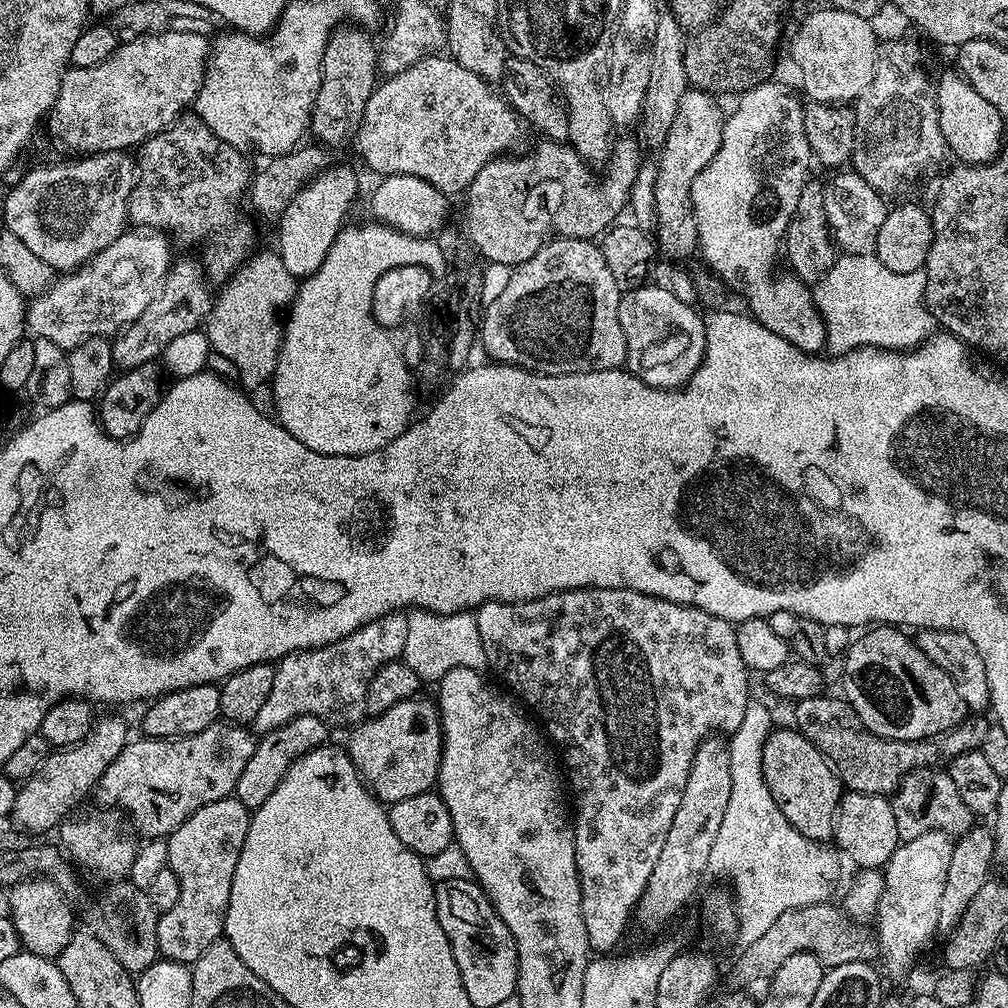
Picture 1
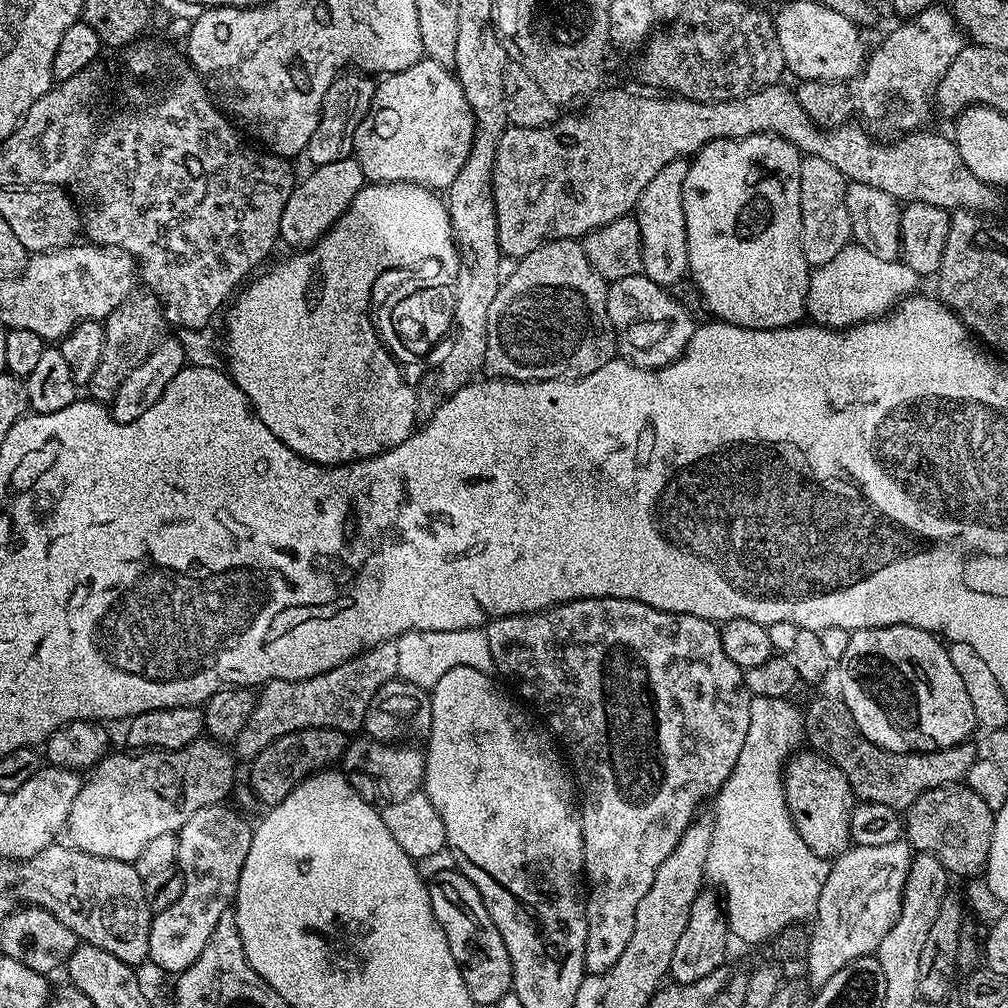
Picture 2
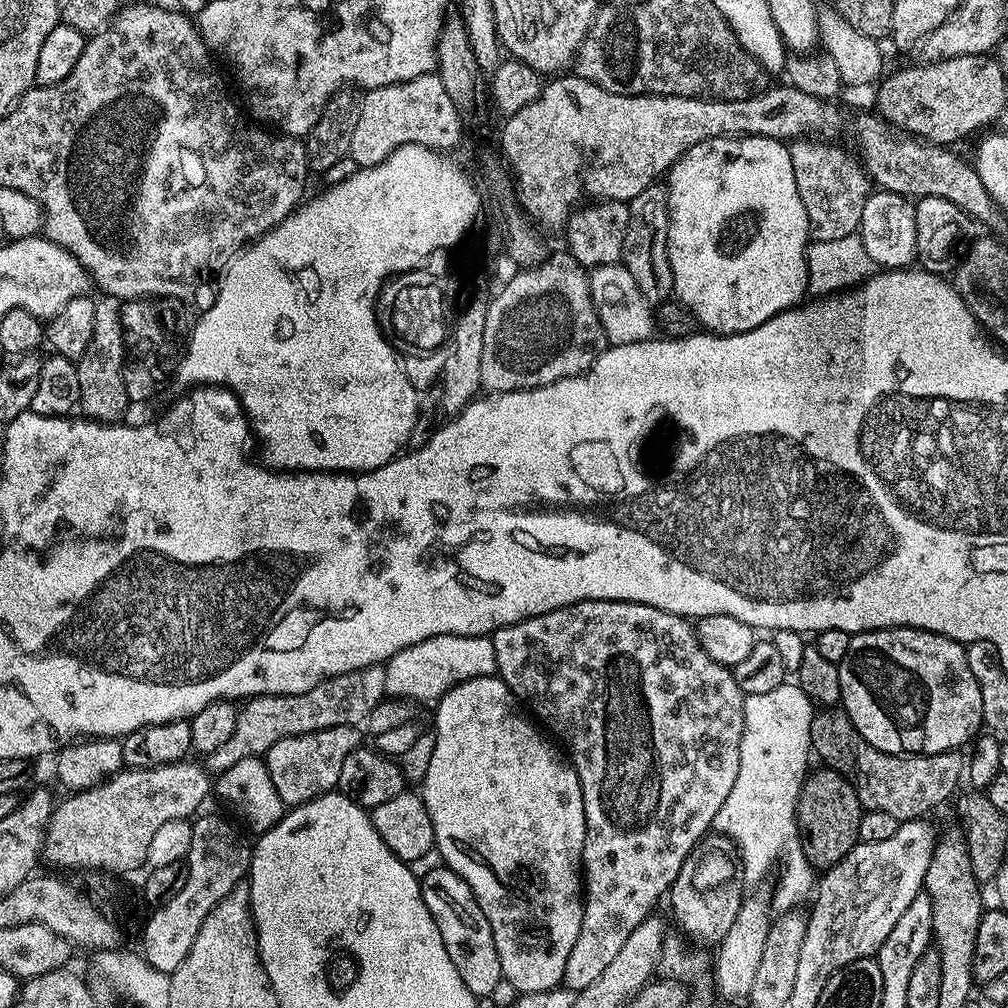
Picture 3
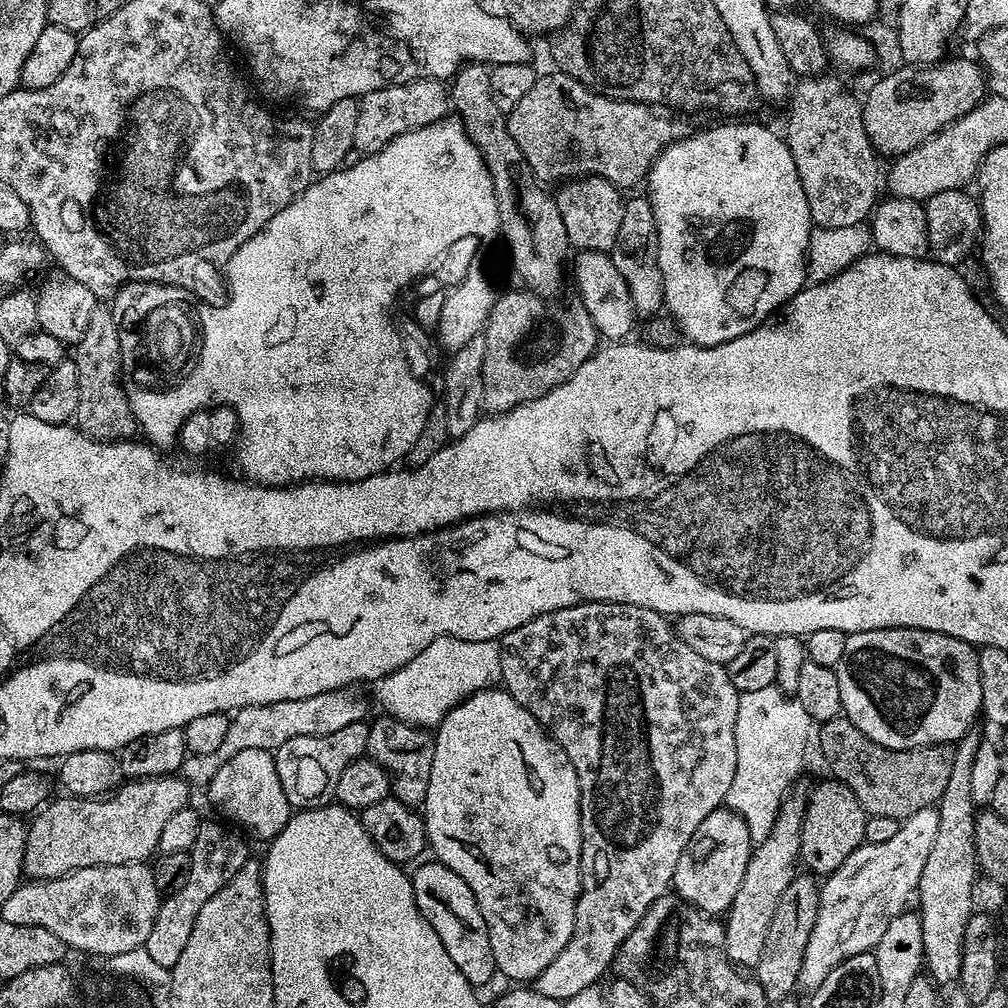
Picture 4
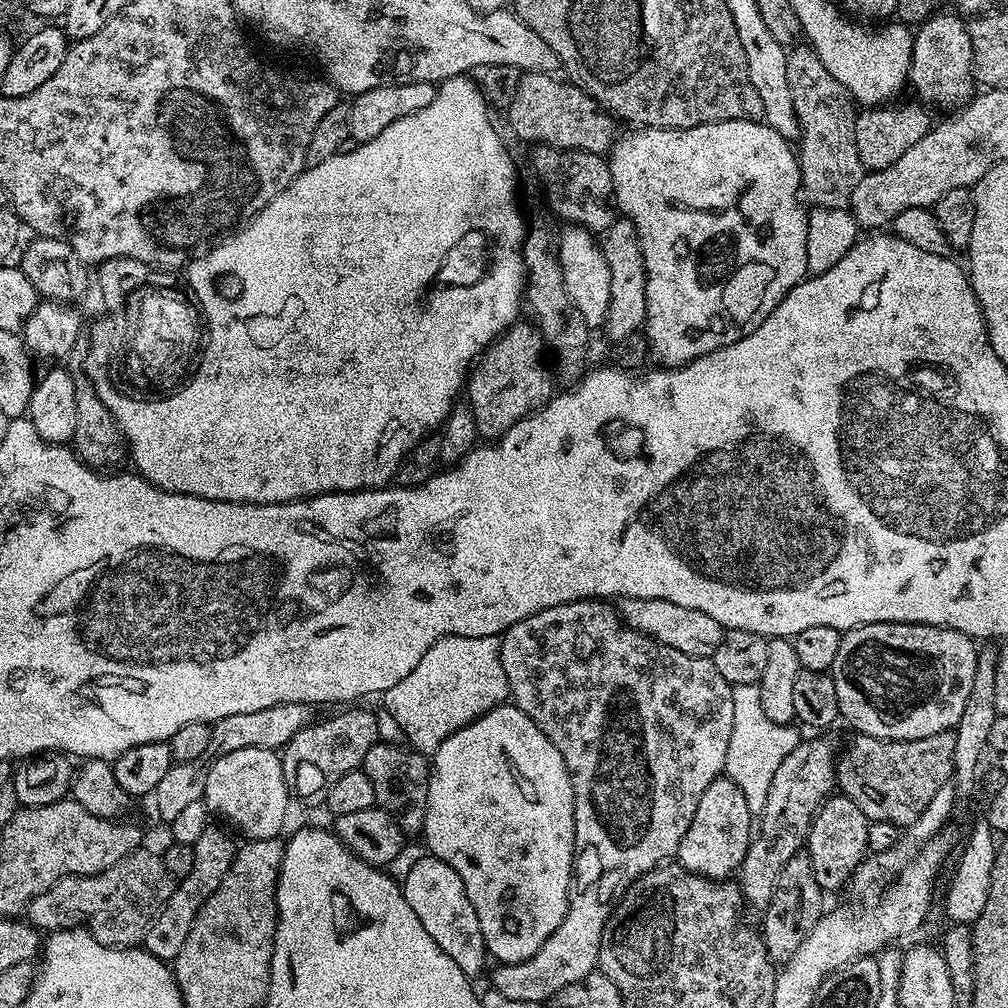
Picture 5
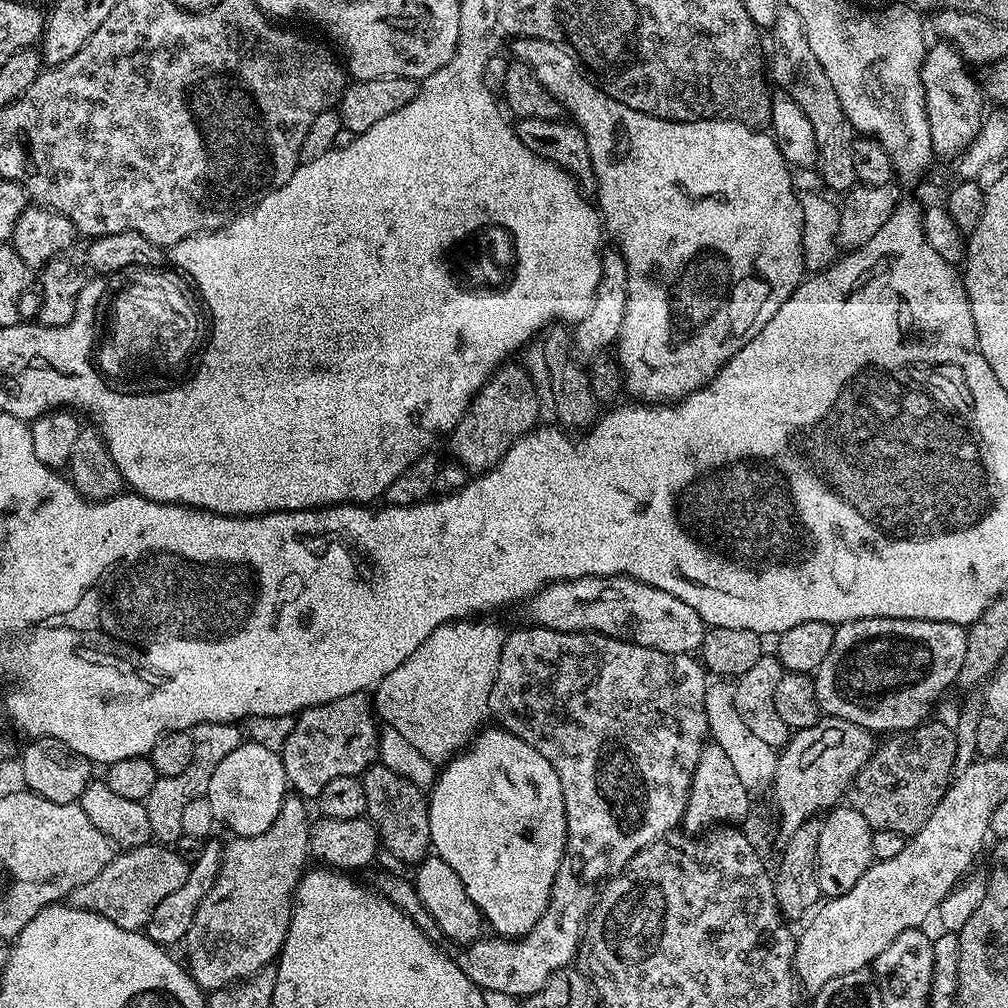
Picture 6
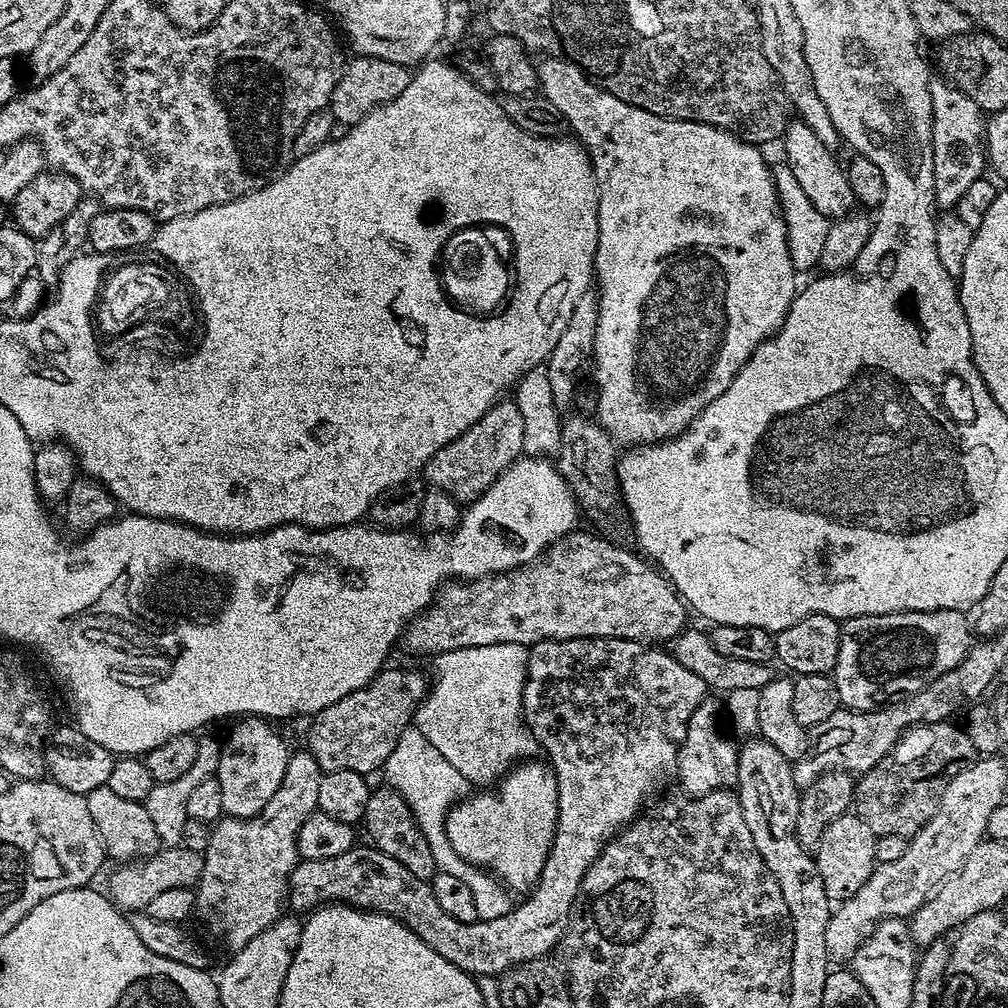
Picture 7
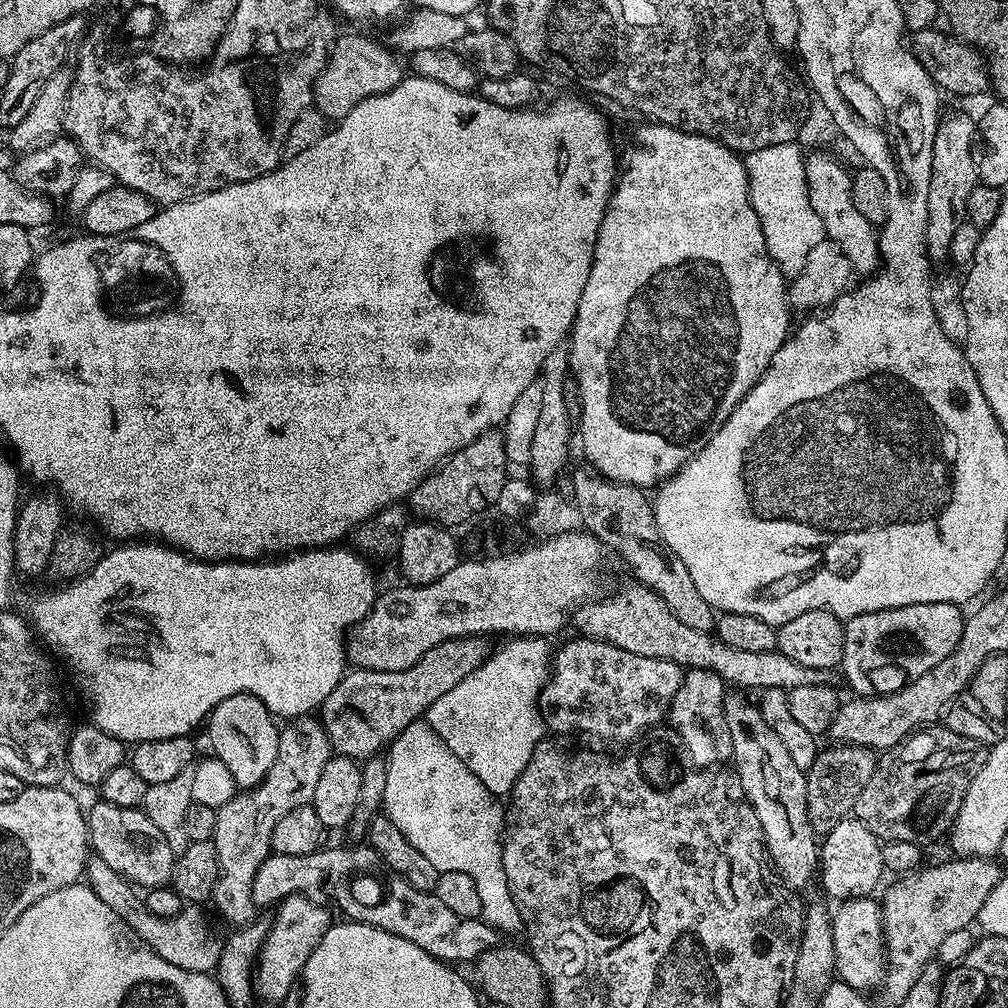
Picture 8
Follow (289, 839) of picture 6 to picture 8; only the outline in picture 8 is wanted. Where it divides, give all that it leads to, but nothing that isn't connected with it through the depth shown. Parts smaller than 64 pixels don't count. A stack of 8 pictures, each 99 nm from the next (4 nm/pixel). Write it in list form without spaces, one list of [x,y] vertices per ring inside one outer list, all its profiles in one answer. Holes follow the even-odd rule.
[[[296,718],[285,723],[280,733],[277,757],[265,778],[255,788],[237,791],[226,806],[216,809],[211,841],[218,854],[220,873],[212,891],[211,903],[232,926],[243,926],[257,919],[258,909],[252,897],[254,874],[272,852],[272,835],[278,822],[290,810],[311,805],[314,789],[328,759],[334,755],[324,725],[316,718]]]

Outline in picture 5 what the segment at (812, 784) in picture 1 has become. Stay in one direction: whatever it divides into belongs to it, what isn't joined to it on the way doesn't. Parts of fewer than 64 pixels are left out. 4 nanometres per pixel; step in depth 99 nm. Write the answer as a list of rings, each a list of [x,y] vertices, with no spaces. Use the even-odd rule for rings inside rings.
[[[833,794],[825,800],[816,811],[816,817],[808,831],[806,851],[810,858],[810,866],[814,866],[814,878],[818,878],[818,886],[825,893],[832,894],[835,888],[843,886],[856,875],[857,868],[869,855],[866,842],[866,830],[870,821],[864,817],[862,810],[850,802],[843,794]]]

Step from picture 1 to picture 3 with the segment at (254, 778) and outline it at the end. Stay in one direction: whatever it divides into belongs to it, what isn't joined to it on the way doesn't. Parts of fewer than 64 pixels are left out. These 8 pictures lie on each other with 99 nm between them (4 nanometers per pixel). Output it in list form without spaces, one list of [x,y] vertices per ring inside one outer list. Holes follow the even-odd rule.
[[[351,724],[282,738],[282,742],[274,742],[266,753],[270,781],[284,805],[305,804],[307,800],[333,791],[339,785],[342,762],[346,762],[346,758],[350,758],[350,754],[361,744],[361,729]]]

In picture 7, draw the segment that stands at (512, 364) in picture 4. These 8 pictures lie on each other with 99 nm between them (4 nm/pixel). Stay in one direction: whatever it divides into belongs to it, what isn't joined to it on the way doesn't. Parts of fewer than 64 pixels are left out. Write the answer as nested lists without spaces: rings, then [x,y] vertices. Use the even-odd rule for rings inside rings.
[[[501,398],[493,404],[470,430],[458,434],[454,442],[442,446],[427,460],[422,476],[433,488],[449,492],[457,502],[477,500],[506,471],[512,463],[519,460],[523,450],[525,423],[515,399]]]

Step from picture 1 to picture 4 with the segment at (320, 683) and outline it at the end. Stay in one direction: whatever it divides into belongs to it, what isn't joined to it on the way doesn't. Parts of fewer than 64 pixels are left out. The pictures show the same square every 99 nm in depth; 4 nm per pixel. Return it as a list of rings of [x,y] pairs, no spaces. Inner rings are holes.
[[[356,686],[326,690],[322,694],[314,694],[314,698],[298,698],[283,700],[273,704],[251,704],[238,708],[231,713],[226,738],[214,750],[214,754],[189,754],[184,758],[179,775],[187,780],[193,789],[207,789],[216,772],[228,760],[234,758],[242,750],[264,750],[272,752],[282,746],[282,742],[290,742],[290,738],[299,736],[325,736],[334,734],[334,730],[343,730],[351,724],[359,724],[368,712],[368,700]]]

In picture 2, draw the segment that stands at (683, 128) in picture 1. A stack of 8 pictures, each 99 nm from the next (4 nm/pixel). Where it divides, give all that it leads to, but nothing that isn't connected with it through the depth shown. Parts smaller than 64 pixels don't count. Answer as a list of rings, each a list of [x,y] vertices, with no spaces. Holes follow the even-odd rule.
[[[681,158],[662,166],[646,190],[638,198],[634,218],[642,234],[643,275],[650,277],[659,288],[671,289],[679,280],[688,276],[688,247],[686,246],[686,214],[682,202],[682,190],[686,182],[689,161]]]

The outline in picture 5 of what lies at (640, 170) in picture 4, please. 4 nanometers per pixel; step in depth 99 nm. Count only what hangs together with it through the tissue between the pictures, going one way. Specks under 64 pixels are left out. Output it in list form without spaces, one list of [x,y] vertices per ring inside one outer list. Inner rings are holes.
[[[525,72],[521,75],[520,81],[518,82],[518,92],[514,94],[514,102],[510,102],[510,106],[506,110],[506,116],[508,116],[508,124],[521,136],[524,140],[529,140],[529,145],[532,146],[543,146],[546,148],[573,148],[579,152],[595,152],[597,154],[604,154],[611,149],[612,145],[616,142],[618,135],[617,121],[613,119],[609,113],[605,112],[596,101],[589,98],[582,89],[577,88],[575,84],[569,82],[564,78],[557,78],[555,75],[546,72]]]

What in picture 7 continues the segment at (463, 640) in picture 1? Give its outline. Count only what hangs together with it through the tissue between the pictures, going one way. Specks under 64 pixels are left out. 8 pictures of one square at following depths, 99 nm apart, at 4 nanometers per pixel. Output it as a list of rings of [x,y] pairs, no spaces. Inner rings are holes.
[[[495,644],[494,646],[470,646],[435,657],[436,681],[431,681],[428,695],[416,707],[414,726],[462,774],[472,786],[492,786],[504,779],[517,764],[527,761],[538,745],[534,734],[523,718],[524,683],[528,677],[528,648],[523,644]]]

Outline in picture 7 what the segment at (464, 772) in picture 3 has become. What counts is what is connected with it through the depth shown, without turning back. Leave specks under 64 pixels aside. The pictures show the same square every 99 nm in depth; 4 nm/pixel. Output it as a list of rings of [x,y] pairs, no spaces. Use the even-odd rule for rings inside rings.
[[[536,762],[517,764],[491,790],[477,791],[477,796],[459,801],[444,823],[446,838],[461,858],[490,870],[501,884],[519,894],[527,893],[543,876],[558,818],[556,773],[547,763],[532,763]]]

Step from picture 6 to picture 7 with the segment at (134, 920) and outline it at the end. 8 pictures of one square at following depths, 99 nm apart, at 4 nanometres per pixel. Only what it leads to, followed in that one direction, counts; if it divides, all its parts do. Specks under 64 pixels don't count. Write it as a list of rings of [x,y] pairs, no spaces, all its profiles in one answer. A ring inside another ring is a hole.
[[[164,846],[150,856],[116,866],[108,880],[106,892],[112,903],[121,910],[144,910],[157,894],[162,894],[162,890],[192,888],[199,884],[203,869],[201,853],[183,846]]]

